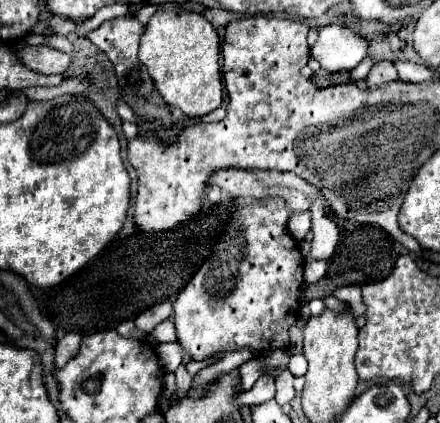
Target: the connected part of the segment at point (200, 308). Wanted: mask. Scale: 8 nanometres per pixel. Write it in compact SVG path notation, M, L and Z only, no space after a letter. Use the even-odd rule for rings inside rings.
M266 197L252 205L238 205L230 215L220 241L214 245L208 261L190 279L184 291L174 301L174 325L178 333L178 343L192 355L192 359L202 361L214 357L216 353L236 351L250 347L258 355L268 355L276 349L286 349L290 345L288 329L298 315L298 291L302 285L304 257L300 253L298 241L288 235L286 221L290 211L282 197Z

